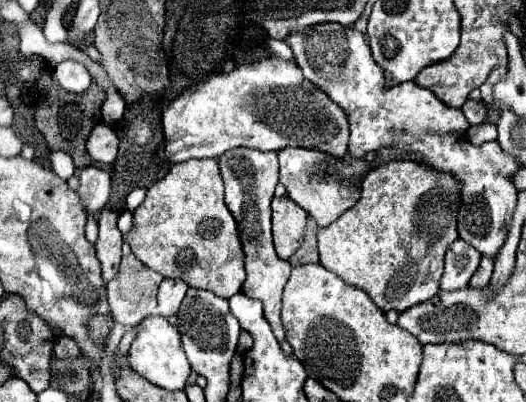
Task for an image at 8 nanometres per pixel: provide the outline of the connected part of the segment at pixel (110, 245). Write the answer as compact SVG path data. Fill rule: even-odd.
M102 209L100 213L100 235L96 241L96 255L102 263L102 279L104 283L108 283L120 265L120 257L122 257L122 233L116 227L116 219L118 213L110 211L110 209Z

